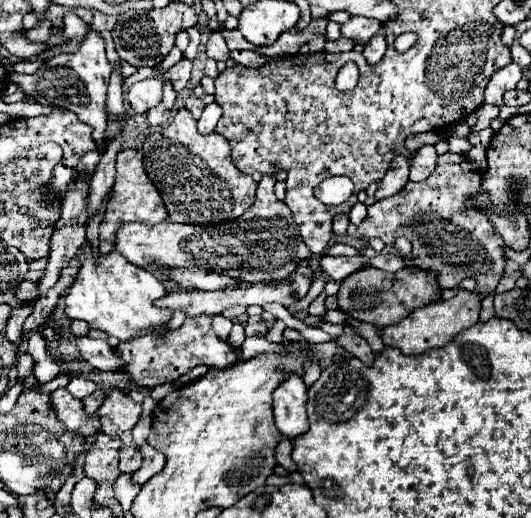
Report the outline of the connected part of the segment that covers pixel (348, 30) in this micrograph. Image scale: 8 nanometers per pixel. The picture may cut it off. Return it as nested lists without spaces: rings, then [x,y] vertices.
[[[352,16],[348,22],[340,24],[340,32],[342,36],[354,40],[356,44],[366,44],[372,34],[376,34],[380,30],[380,22],[374,22],[370,18],[362,18],[362,16]]]

